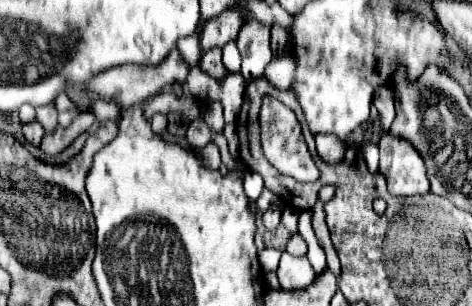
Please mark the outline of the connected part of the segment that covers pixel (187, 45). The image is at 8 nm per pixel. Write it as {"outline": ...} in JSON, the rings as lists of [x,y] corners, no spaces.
{"outline":[[[192,34],[192,36],[188,36],[188,38],[182,38],[182,40],[178,42],[178,52],[186,58],[186,62],[188,62],[190,66],[198,64],[198,60],[200,60],[200,46],[196,46],[196,36]]]}

